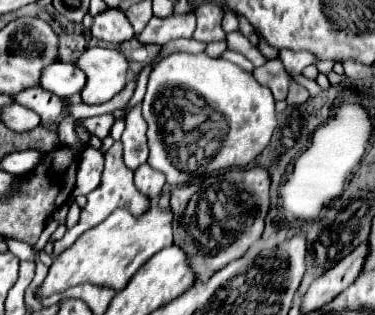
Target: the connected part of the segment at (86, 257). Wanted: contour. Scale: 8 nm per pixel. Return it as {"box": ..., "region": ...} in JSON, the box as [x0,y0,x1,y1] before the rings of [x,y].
{"box":[37,202,171,298],"region":[[[157,202],[139,216],[133,218],[127,210],[115,210],[105,222],[81,234],[67,252],[53,256],[53,264],[49,268],[47,278],[37,288],[37,298],[47,298],[51,294],[61,294],[71,286],[79,284],[95,284],[107,286],[113,290],[123,290],[131,276],[159,250],[171,246],[171,210],[161,210]]]}

